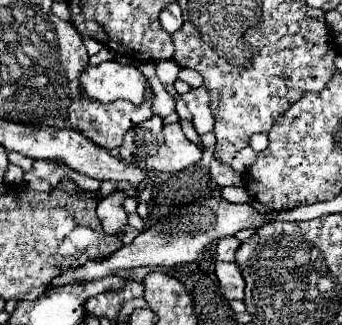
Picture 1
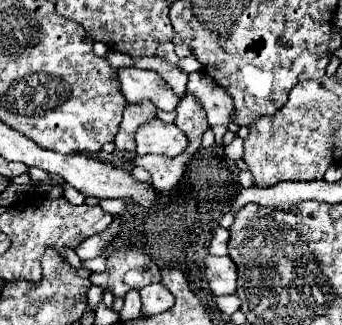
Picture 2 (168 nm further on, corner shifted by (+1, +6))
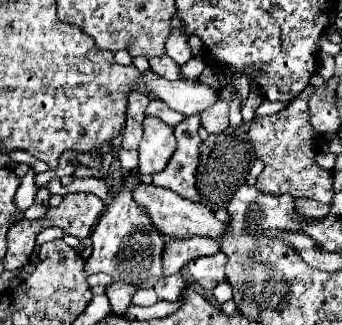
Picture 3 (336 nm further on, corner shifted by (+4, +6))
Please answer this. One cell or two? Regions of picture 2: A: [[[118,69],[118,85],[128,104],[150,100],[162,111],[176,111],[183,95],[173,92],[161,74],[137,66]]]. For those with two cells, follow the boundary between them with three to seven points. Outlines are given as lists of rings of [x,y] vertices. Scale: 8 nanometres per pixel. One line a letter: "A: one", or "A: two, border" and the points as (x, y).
A: one

